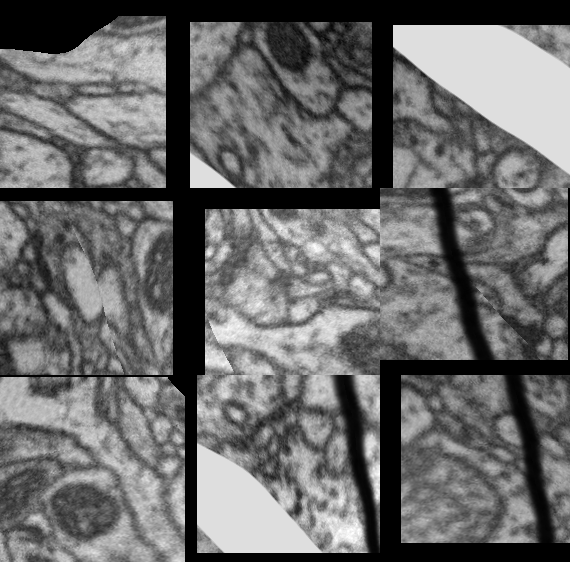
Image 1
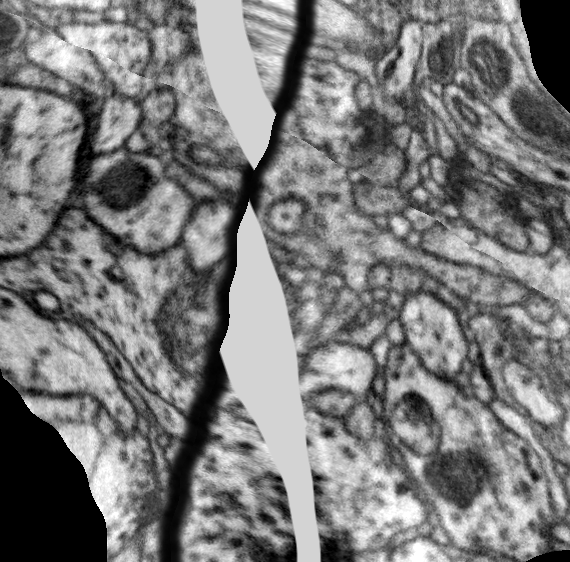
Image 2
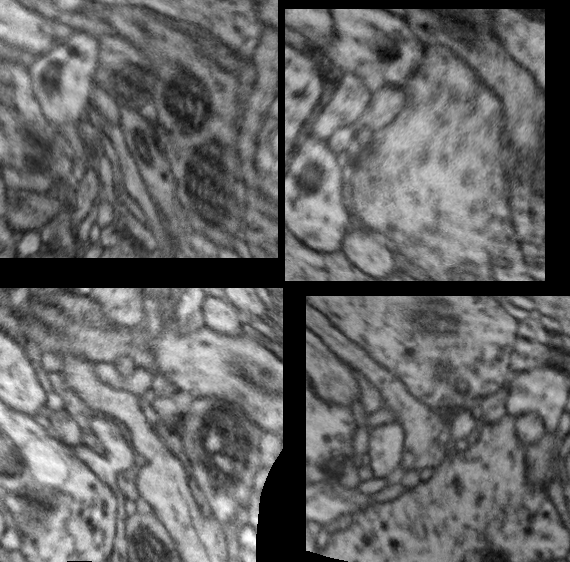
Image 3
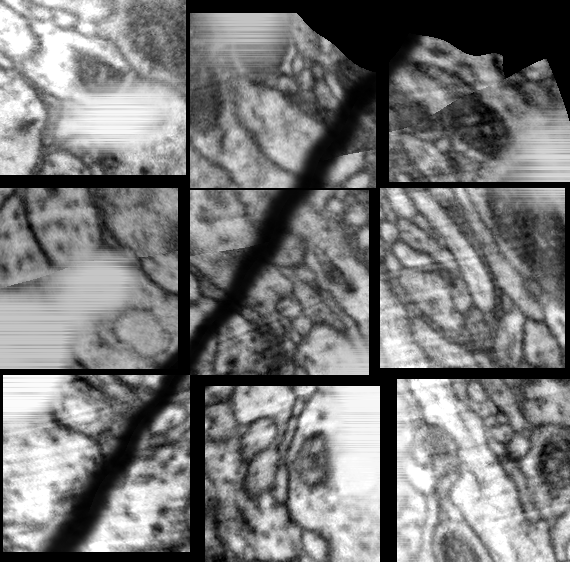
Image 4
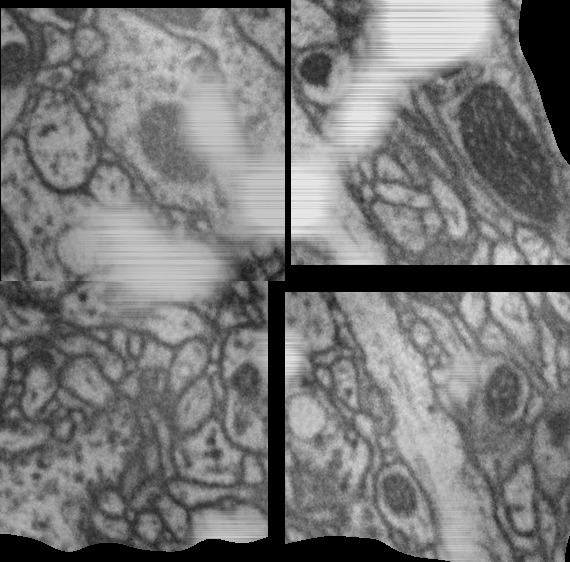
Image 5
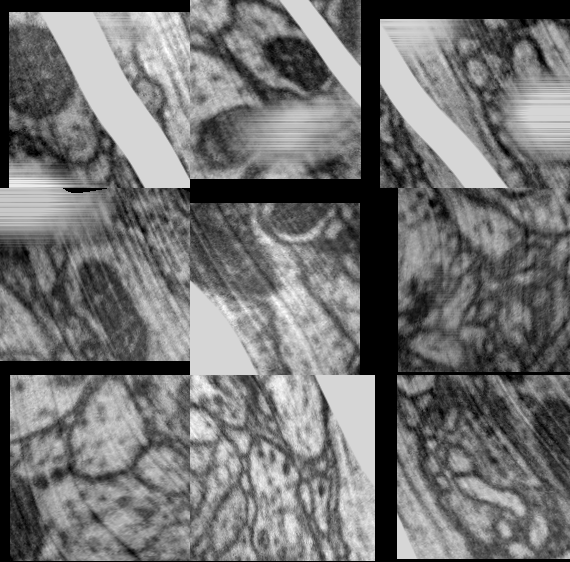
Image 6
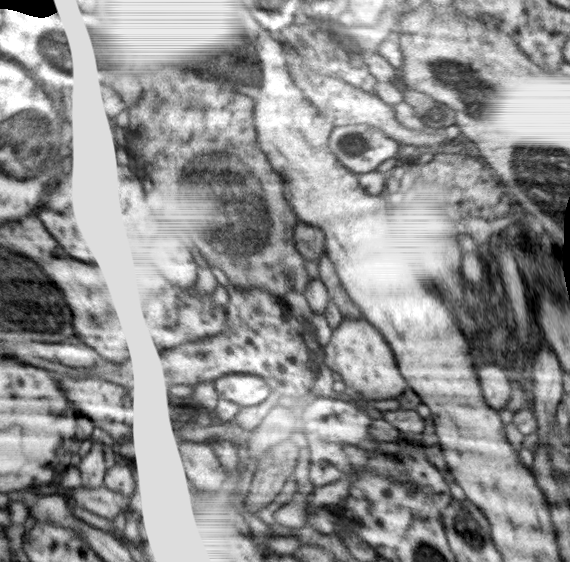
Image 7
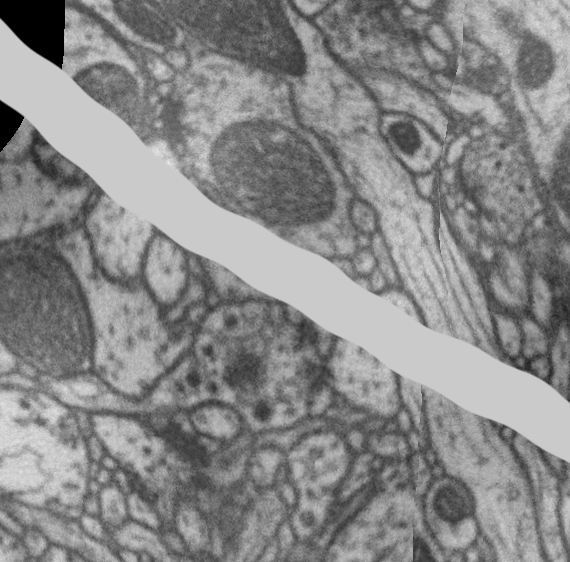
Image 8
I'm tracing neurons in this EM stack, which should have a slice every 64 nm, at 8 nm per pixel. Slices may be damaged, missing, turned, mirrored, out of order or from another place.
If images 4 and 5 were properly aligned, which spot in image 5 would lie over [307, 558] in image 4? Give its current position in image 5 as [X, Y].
[246, 483]

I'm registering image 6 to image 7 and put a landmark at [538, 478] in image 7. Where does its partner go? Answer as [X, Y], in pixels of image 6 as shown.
[524, 164]

